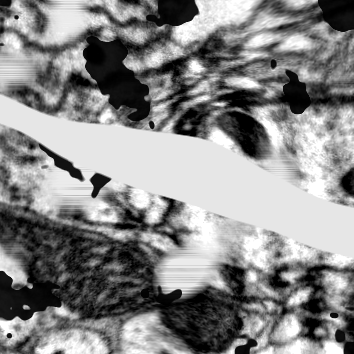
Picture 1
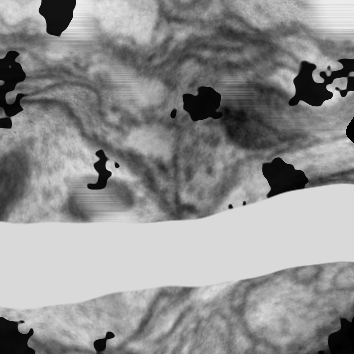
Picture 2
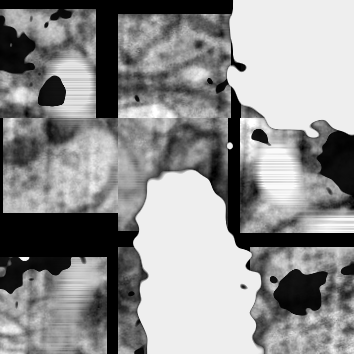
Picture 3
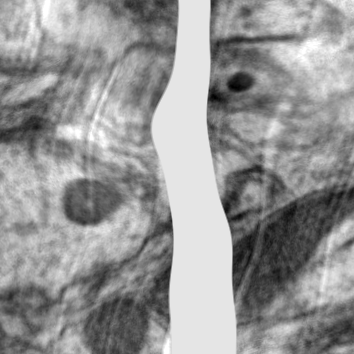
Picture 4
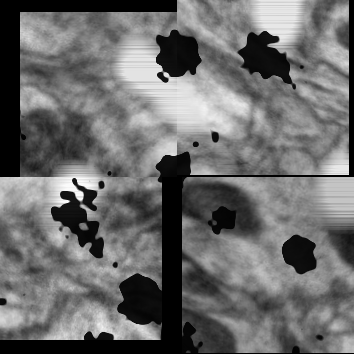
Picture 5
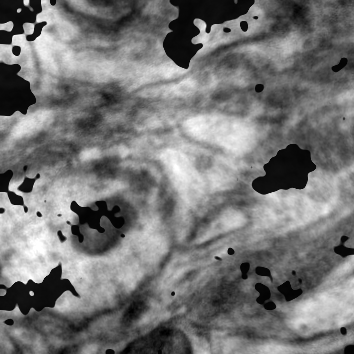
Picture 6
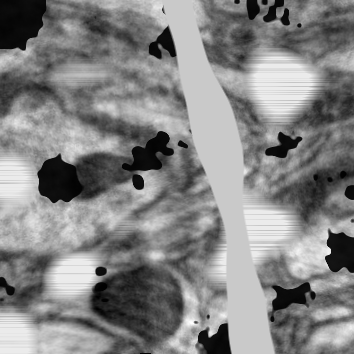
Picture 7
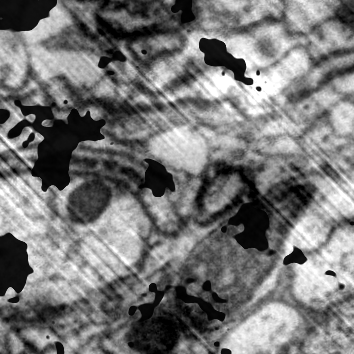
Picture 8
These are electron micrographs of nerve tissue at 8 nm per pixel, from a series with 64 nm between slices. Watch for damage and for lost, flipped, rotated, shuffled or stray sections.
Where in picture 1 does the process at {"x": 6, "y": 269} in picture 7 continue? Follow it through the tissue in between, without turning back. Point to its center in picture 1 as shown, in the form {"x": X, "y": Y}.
{"x": 301, "y": 296}

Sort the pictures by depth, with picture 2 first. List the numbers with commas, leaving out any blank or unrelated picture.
2, 5, 7, 6, 4, 1, 8, 3

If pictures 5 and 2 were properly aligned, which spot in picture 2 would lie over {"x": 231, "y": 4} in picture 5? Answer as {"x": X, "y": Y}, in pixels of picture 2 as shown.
{"x": 245, "y": 152}

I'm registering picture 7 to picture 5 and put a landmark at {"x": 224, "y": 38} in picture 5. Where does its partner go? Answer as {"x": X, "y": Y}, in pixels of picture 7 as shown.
{"x": 291, "y": 170}

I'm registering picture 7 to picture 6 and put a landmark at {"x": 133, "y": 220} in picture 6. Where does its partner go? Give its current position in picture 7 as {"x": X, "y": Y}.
{"x": 119, "y": 174}

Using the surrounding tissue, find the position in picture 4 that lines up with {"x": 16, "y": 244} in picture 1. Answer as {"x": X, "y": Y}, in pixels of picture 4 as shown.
{"x": 320, "y": 222}

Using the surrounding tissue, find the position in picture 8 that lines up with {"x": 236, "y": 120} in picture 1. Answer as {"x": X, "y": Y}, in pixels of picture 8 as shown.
{"x": 97, "y": 188}

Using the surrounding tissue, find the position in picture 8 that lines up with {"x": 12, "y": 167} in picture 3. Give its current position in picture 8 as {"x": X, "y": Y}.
{"x": 44, "y": 252}

